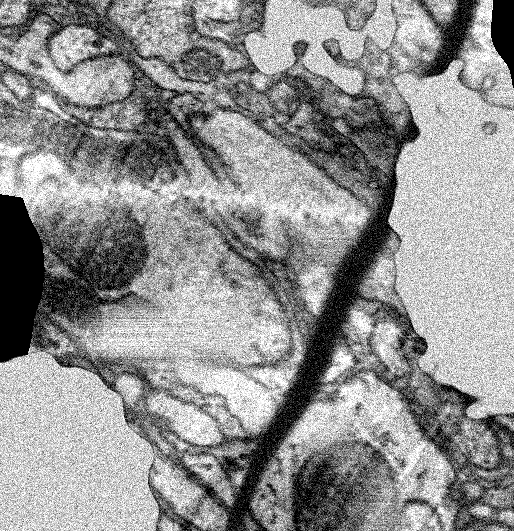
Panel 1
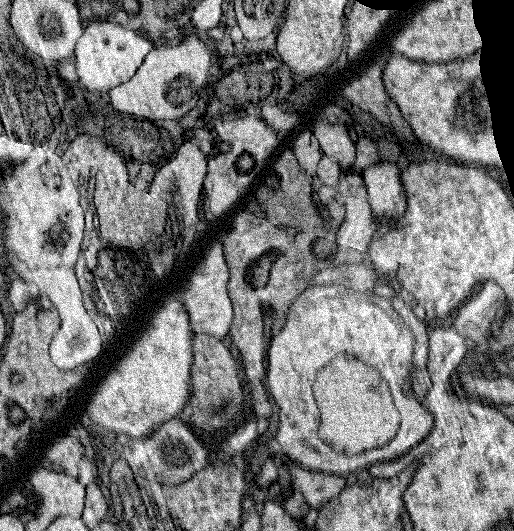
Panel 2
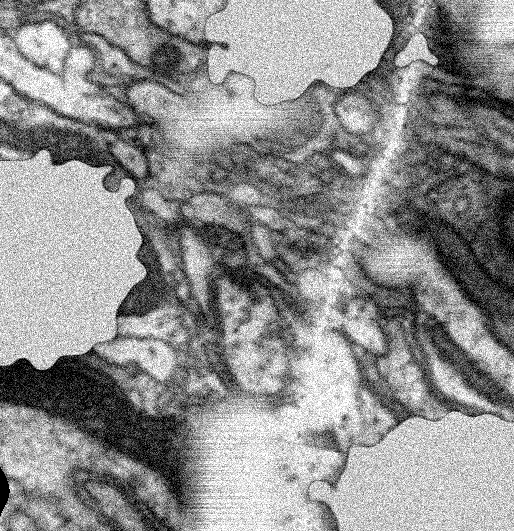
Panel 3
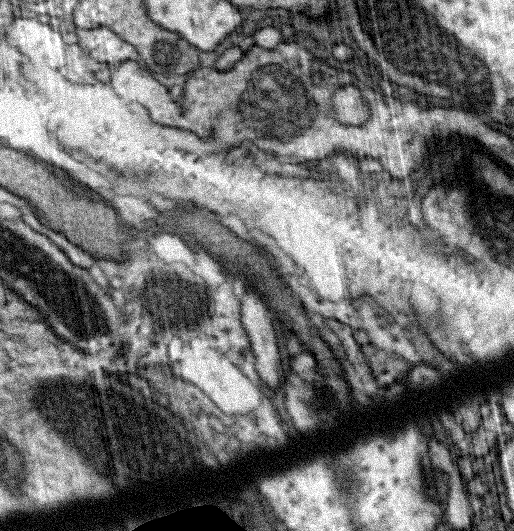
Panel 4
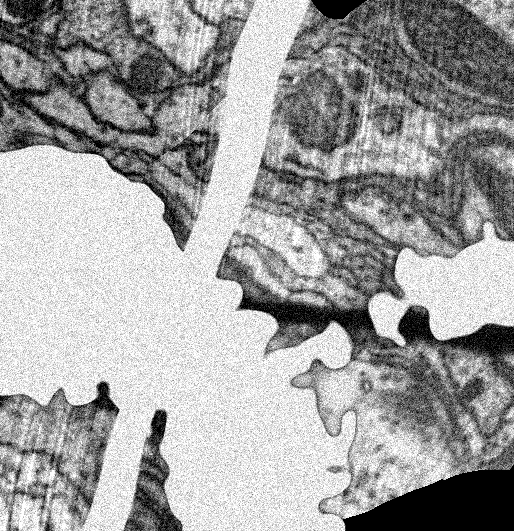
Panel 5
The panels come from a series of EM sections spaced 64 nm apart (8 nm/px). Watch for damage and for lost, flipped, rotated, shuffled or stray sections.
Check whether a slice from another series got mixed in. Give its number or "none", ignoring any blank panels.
2

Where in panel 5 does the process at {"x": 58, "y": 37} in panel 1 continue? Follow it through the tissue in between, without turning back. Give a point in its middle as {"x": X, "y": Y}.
{"x": 20, "y": 69}

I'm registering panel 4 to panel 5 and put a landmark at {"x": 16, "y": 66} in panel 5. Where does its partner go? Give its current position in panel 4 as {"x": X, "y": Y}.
{"x": 34, "y": 45}

